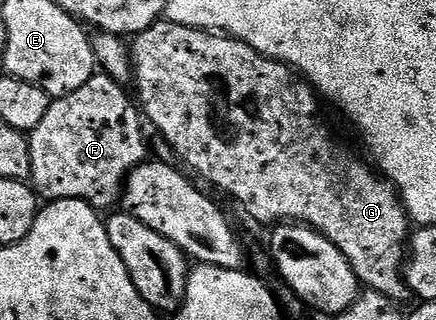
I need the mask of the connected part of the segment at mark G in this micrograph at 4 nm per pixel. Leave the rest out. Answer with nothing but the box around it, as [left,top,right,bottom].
[130,22,409,302]

